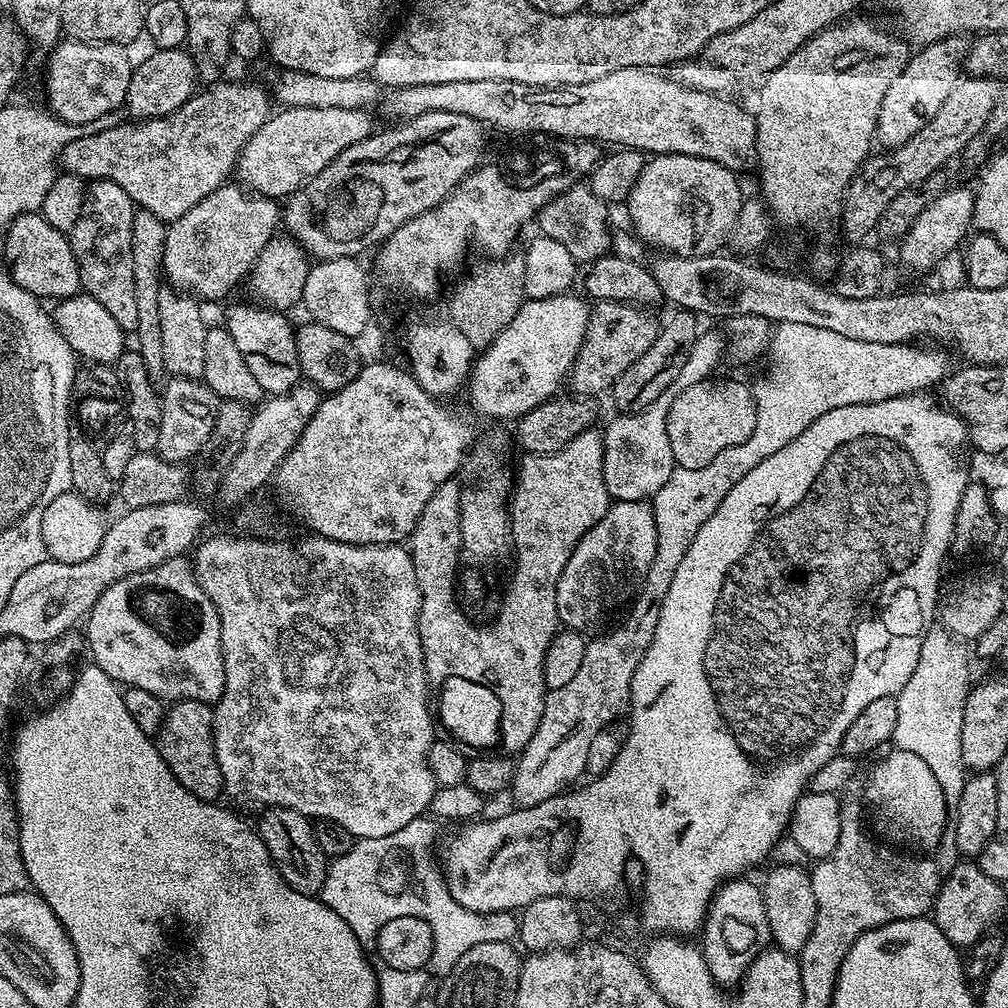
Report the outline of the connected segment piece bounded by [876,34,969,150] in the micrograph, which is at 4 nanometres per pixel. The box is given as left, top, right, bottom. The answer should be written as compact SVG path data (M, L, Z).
M963 35L947 36L945 40L936 40L933 44L923 45L920 52L911 57L904 65L902 74L894 78L894 83L886 89L882 97L882 110L878 110L876 136L885 144L885 149L891 150L902 146L924 124L924 121L934 118L938 110L946 103L950 90L962 76L962 61L968 52L969 41Z

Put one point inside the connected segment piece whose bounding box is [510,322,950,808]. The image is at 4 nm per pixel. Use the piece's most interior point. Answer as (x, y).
(814, 371)

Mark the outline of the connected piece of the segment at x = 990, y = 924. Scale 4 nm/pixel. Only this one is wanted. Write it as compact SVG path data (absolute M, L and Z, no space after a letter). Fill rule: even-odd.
M960 862L947 869L936 892L936 903L930 909L930 919L957 950L968 950L996 928L996 919L1004 912L1005 885L982 874L979 863Z

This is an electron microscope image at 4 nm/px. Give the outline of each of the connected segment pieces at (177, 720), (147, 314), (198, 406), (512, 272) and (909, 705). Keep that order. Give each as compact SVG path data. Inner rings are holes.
M193 700L175 701L165 711L160 731L154 737L156 749L162 754L170 774L190 790L199 800L219 801L224 792L222 770L218 766L216 747L212 737L213 705L194 702Z
M143 210L137 211L132 217L132 253L134 254L134 295L138 301L138 326L134 333L134 339L137 340L138 351L144 364L148 368L149 376L156 378L164 372L164 363L162 362L162 322L158 318L158 298L162 287L162 267L164 265L164 247L166 246L166 234L168 233L168 224L160 220L154 214Z
M172 376L169 384L162 388L160 405L162 406L162 430L158 430L158 446L156 452L164 460L169 460L175 464L188 462L191 456L196 456L205 451L208 447L210 430L214 430L214 418L216 417L216 406L218 397L214 390L210 390L203 379L191 380L185 376Z
M509 254L503 258L488 258L483 262L485 264L476 264L469 270L468 277L453 290L448 300L451 323L462 330L462 334L466 334L466 339L477 350L487 348L490 342L494 342L494 338L498 338L498 334L502 334L502 330L506 330L526 299L523 255Z
M933 626L924 634L918 666L896 696L898 722L894 725L891 743L897 749L916 754L930 766L938 780L949 809L958 806L966 769L962 762L962 714L970 691L972 668L968 665L965 645L943 626Z

